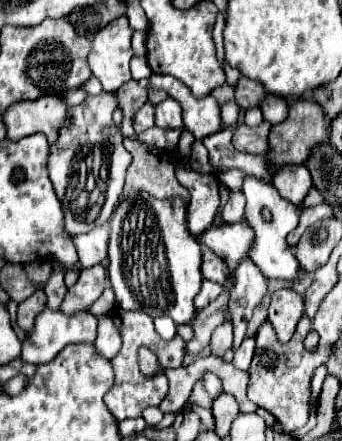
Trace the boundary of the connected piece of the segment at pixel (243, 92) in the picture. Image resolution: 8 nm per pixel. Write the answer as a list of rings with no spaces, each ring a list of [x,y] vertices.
[[[240,76],[238,84],[236,84],[236,96],[234,98],[240,104],[240,108],[258,106],[260,100],[264,98],[264,86],[252,78]]]

